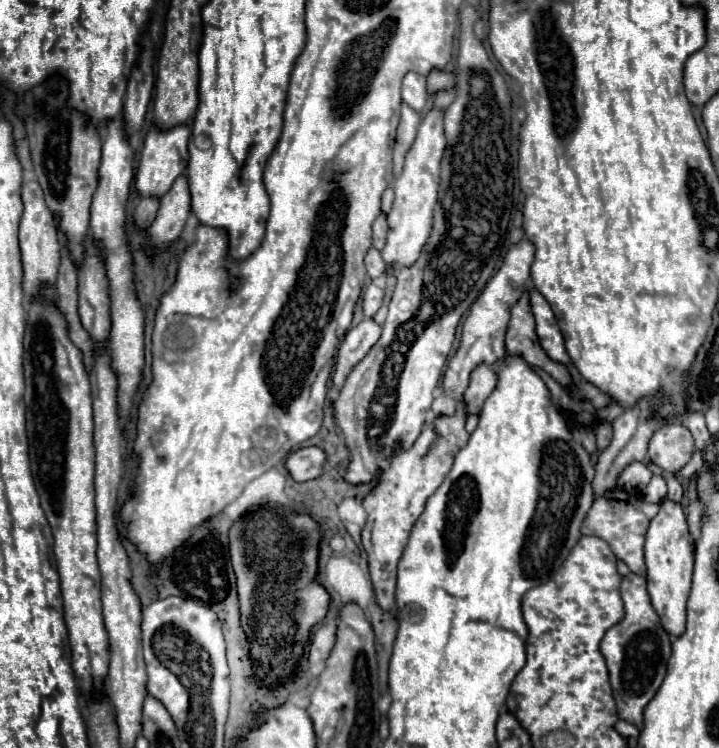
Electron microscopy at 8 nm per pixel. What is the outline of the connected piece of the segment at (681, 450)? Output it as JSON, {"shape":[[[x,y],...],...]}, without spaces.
{"shape":[[[667,424],[653,434],[647,456],[653,464],[663,468],[665,472],[675,474],[691,460],[693,452],[695,446],[691,432],[679,424]]]}

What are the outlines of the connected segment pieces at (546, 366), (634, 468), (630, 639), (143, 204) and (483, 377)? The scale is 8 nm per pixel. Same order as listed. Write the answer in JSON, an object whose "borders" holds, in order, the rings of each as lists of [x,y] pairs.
{"borders":[[[[525,288],[519,302],[511,310],[511,320],[505,334],[505,348],[509,356],[523,356],[525,362],[543,368],[547,374],[551,374],[561,386],[571,384],[571,376],[567,374],[567,368],[563,364],[557,364],[549,360],[539,346],[539,338],[535,334],[535,320],[529,306],[529,294],[531,290]]],[[[629,464],[623,474],[617,480],[619,488],[627,488],[627,490],[639,490],[643,486],[649,484],[649,480],[653,478],[653,472],[649,468],[645,468],[643,464]]],[[[629,572],[623,576],[621,582],[621,598],[625,604],[625,616],[621,622],[611,626],[603,640],[601,640],[601,654],[607,662],[609,670],[609,682],[615,692],[615,702],[619,710],[619,718],[625,722],[635,724],[639,730],[643,728],[643,710],[649,704],[649,700],[659,690],[659,684],[663,682],[667,674],[667,664],[671,658],[671,640],[665,628],[661,626],[647,588],[645,578]]],[[[157,196],[139,198],[139,202],[135,206],[135,212],[133,212],[135,224],[137,226],[149,226],[153,222],[153,218],[157,216],[157,210],[159,210],[159,198]]],[[[475,366],[471,378],[469,378],[469,386],[465,390],[465,406],[467,406],[467,414],[479,414],[481,406],[485,404],[485,398],[489,398],[489,394],[493,392],[493,386],[497,386],[497,374],[493,370],[493,366]]]]}

